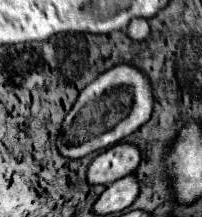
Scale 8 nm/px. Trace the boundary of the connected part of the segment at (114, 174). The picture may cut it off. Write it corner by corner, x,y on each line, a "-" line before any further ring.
129,142
115,144
93,160
87,172
87,180
91,184
111,184
113,180
133,174
139,162
141,162
141,150
135,144

